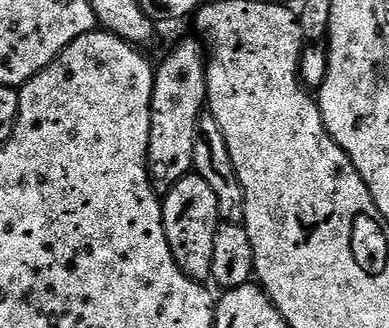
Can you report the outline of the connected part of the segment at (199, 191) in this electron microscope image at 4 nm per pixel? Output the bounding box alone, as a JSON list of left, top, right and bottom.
[161,172,222,283]

